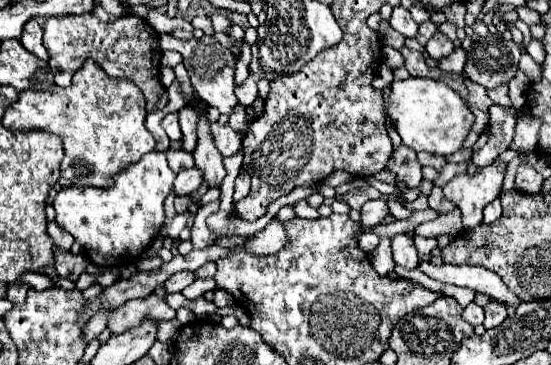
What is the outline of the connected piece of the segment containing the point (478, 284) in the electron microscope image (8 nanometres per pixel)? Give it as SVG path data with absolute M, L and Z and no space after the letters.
M422 260L420 270L426 272L434 280L472 288L504 306L520 306L522 304L522 300L518 300L518 296L514 292L510 292L510 288L506 288L506 284L494 272L490 272L486 268L466 266L466 264L462 264L462 266L452 266L452 264L434 266L432 262Z

